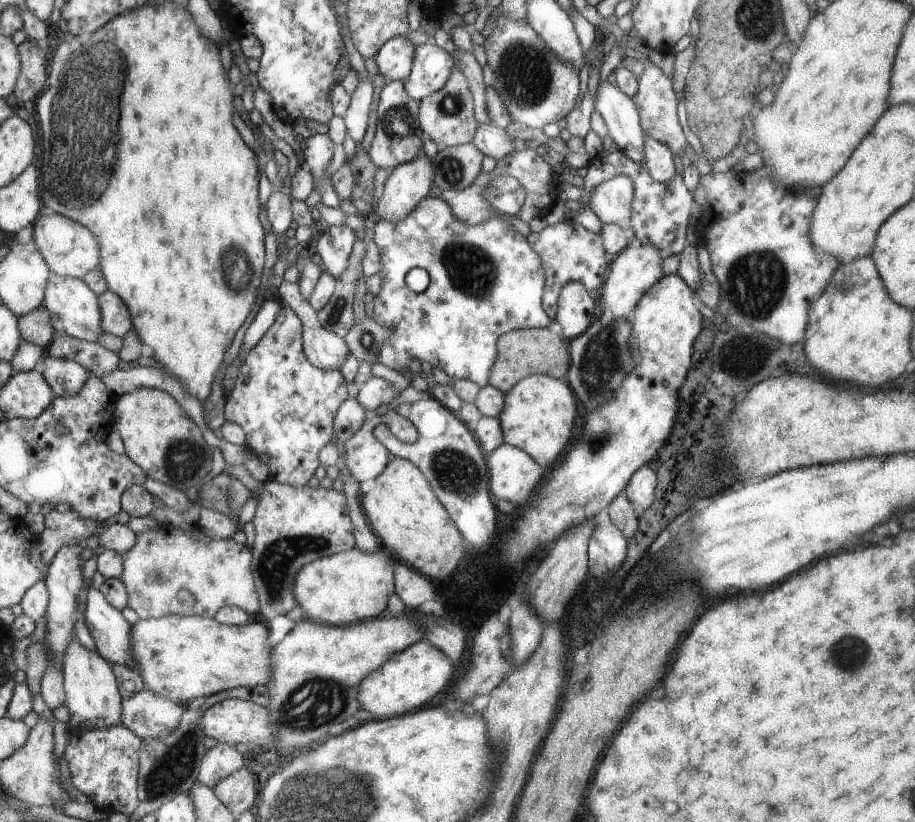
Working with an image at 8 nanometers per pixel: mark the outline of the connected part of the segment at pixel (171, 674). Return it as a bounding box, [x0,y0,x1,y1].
[130,613,272,706]

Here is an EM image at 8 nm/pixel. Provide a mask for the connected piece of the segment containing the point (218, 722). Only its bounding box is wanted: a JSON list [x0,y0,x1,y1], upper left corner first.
[202,698,276,751]

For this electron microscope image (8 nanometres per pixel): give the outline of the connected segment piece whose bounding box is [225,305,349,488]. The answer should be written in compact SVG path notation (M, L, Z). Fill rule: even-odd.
M284 305L284 308L278 312L278 318L270 326L270 330L248 352L248 357L240 365L236 384L232 391L227 392L225 402L226 421L235 423L244 430L246 446L268 466L272 480L294 488L304 487L308 478L320 466L318 452L334 438L337 432L335 420L338 408L341 408L349 398L346 380L338 368L333 370L317 368L306 358L303 342L304 328L301 318L293 309Z

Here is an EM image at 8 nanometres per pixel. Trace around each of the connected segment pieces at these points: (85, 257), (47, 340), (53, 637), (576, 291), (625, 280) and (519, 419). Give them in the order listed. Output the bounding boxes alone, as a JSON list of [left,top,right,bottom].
[[34,212,101,278],[19,305,56,350],[47,544,92,663],[554,280,594,340],[599,243,665,318],[498,374,576,468]]

